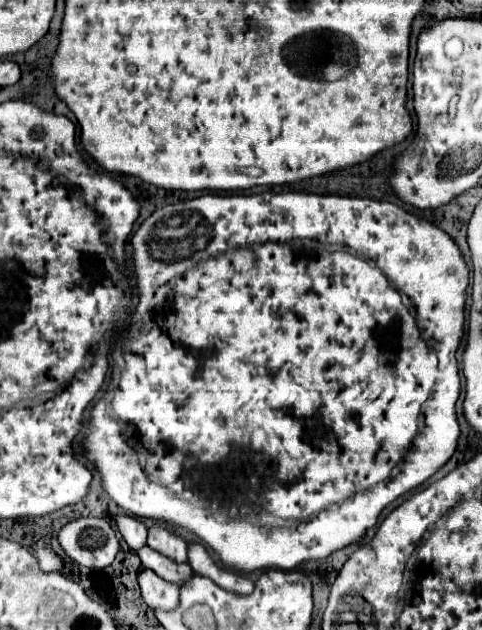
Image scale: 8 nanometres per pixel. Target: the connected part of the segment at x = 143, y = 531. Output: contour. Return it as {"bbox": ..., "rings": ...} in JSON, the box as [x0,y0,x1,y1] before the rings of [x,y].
{"bbox":[117,515,147,551],"rings":[[[127,515],[117,517],[117,527],[121,537],[127,541],[127,545],[133,551],[139,551],[139,547],[147,545],[147,527],[135,517],[127,517]]]}

